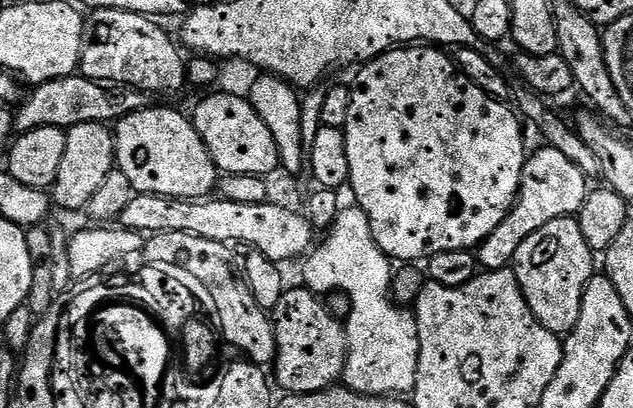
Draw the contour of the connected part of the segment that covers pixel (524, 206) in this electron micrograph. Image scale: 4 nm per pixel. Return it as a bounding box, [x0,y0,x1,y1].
[476,146,590,269]

